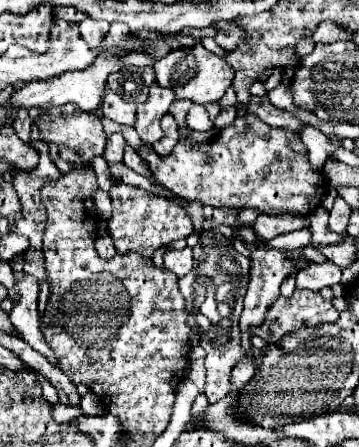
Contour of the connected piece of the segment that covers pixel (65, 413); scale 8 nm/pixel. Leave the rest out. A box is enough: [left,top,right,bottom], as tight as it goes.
[52,403,86,423]

